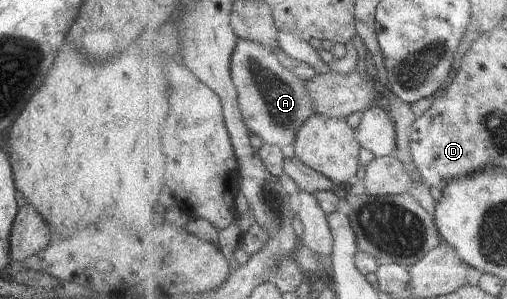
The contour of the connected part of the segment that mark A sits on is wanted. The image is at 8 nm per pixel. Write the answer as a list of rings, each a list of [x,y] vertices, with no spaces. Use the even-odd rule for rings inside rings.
[[[243,38],[235,46],[231,71],[248,128],[265,144],[294,145],[299,128],[317,113],[316,104],[308,93],[309,77],[299,77],[279,61],[273,50]]]

